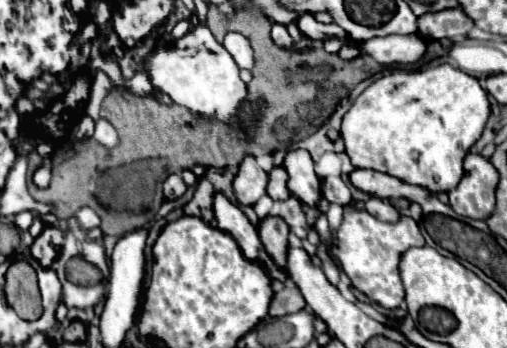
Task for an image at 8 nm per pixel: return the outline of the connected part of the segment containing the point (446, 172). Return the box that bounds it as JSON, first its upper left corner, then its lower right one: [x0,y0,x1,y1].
[341,64,491,194]

